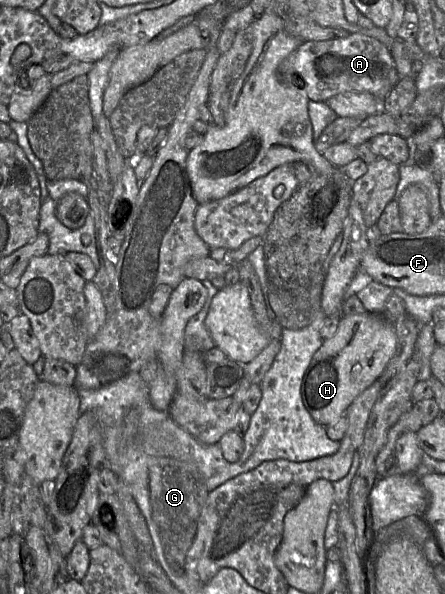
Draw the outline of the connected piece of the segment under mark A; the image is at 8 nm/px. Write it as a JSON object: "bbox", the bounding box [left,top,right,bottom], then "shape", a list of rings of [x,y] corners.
{"bbox":[279,33,400,102],"shape":[[[350,33],[345,38],[303,41],[280,63],[279,77],[297,84],[297,87],[305,90],[309,100],[315,102],[326,102],[335,95],[348,92],[367,92],[376,97],[385,98],[400,78],[388,47],[377,39],[360,33]]]}

